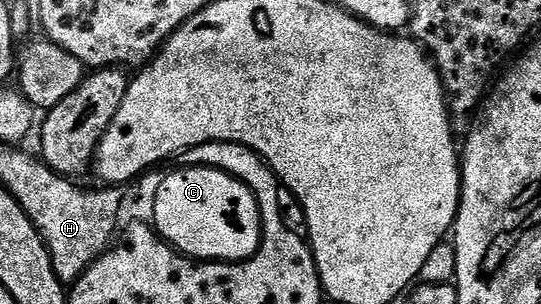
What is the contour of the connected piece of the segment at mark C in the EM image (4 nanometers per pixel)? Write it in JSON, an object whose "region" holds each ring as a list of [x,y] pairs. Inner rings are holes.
{"region":[[[189,166],[187,172],[174,174],[162,186],[162,190],[158,194],[158,224],[160,224],[162,232],[174,240],[176,246],[190,248],[190,246],[186,246],[186,242],[190,242],[190,238],[180,232],[184,232],[182,230],[184,224],[192,224],[192,218],[190,218],[192,214],[212,216],[212,218],[202,218],[202,222],[210,222],[212,228],[214,228],[214,223],[211,220],[220,220],[222,224],[218,224],[218,226],[225,227],[230,226],[234,221],[238,230],[232,236],[238,236],[238,238],[234,238],[234,240],[238,240],[238,256],[251,258],[257,252],[259,243],[262,242],[262,219],[257,215],[257,203],[254,193],[242,183],[241,179],[233,178],[220,169]]]}

